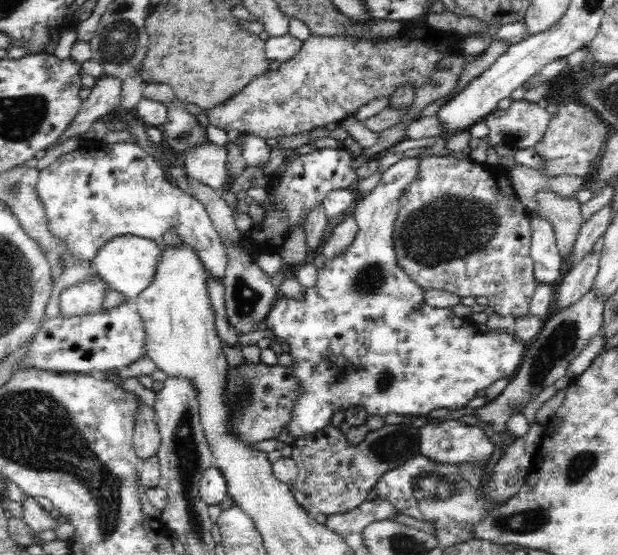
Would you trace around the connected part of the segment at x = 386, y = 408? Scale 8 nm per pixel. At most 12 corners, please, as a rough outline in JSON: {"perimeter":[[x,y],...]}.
{"perimeter":[[428,154],[358,197],[348,250],[267,328],[292,436],[334,410],[424,417],[512,378],[526,344],[422,306],[394,224]]}

